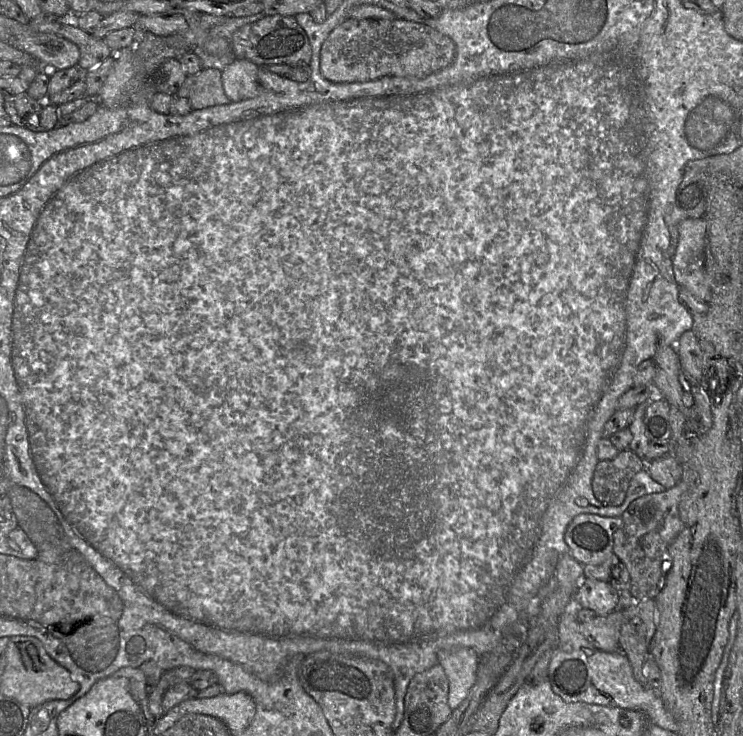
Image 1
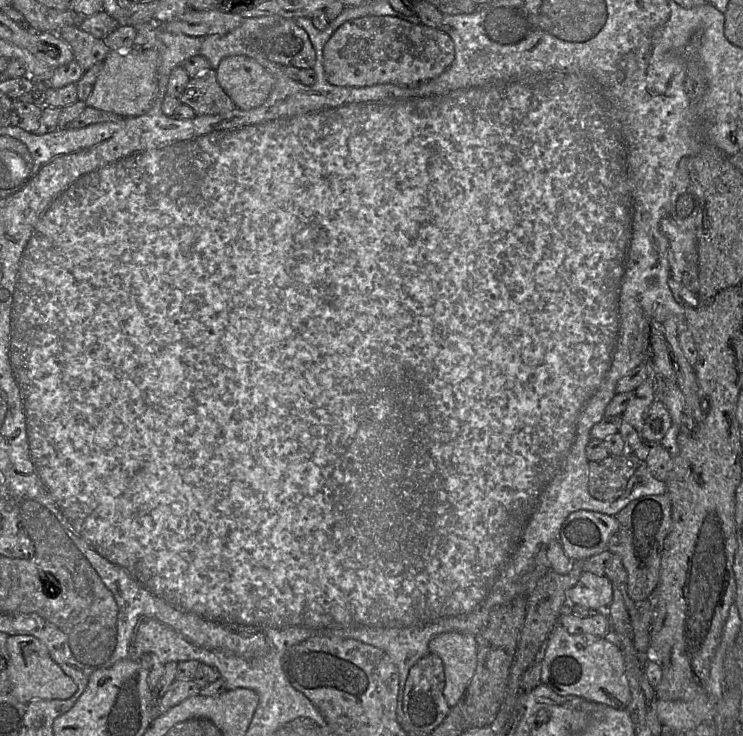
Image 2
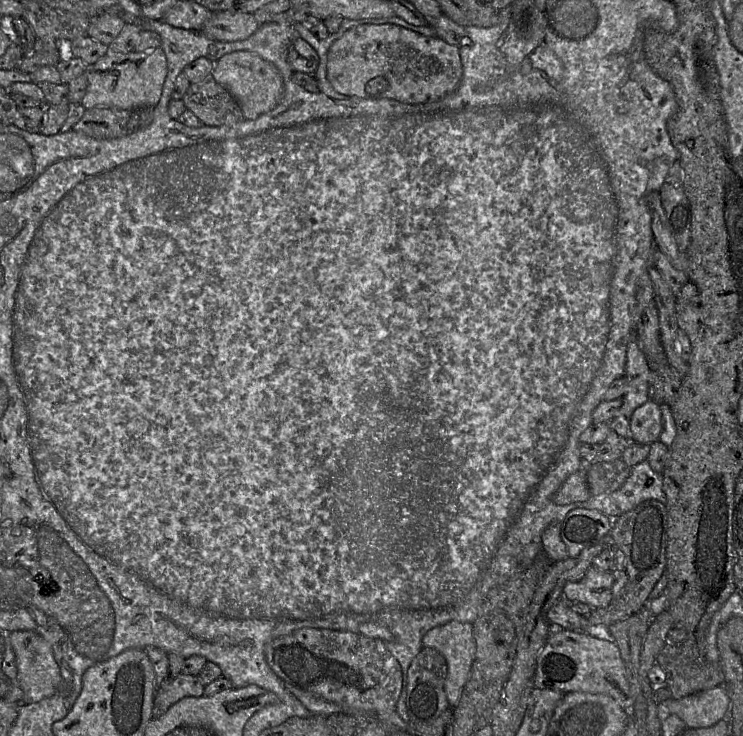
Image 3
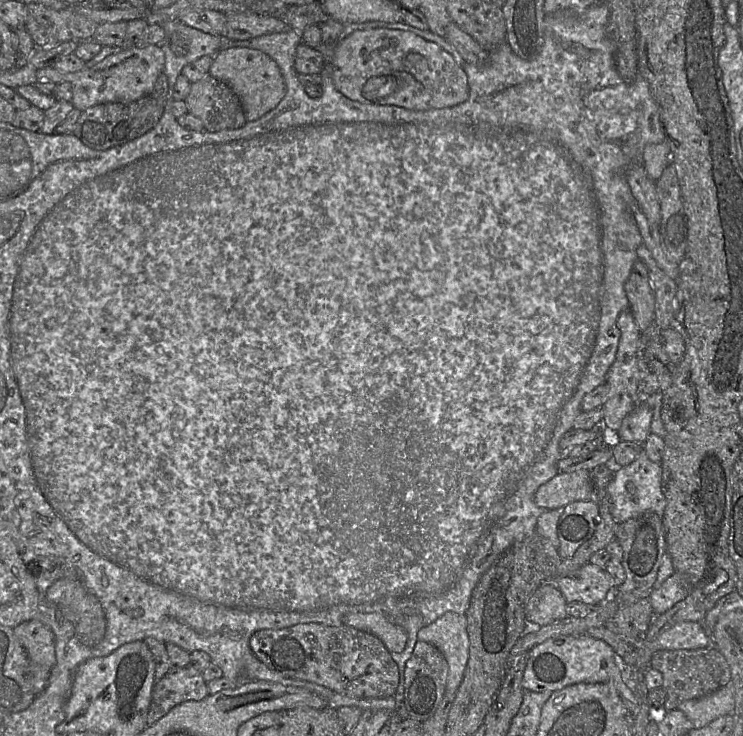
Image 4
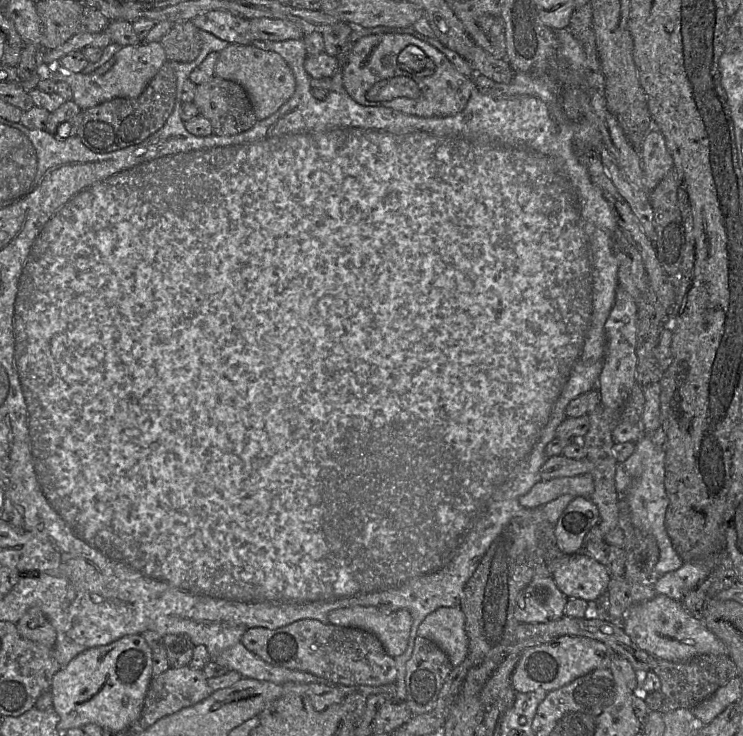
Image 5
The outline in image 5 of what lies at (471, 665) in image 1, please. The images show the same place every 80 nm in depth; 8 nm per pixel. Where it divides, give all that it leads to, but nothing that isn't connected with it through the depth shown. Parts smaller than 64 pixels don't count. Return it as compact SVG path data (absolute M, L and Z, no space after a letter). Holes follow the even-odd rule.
M460 606L433 611L420 624L417 634L438 645L447 654L452 667L460 665L468 655L465 615Z

